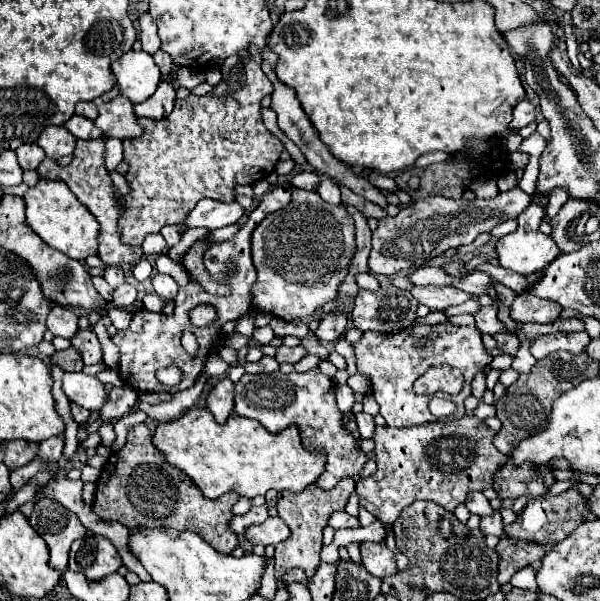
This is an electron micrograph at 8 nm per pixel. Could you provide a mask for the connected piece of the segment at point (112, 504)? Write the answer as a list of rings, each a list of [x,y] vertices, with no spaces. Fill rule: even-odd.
[[[134,425],[128,431],[126,445],[118,453],[112,453],[102,467],[92,509],[98,517],[120,521],[128,529],[168,527],[176,531],[194,531],[220,553],[232,553],[240,541],[238,535],[230,531],[228,523],[238,497],[238,493],[226,493],[214,501],[204,499],[202,491],[198,491],[186,473],[162,461],[162,455],[152,445],[150,429],[146,425]]]

